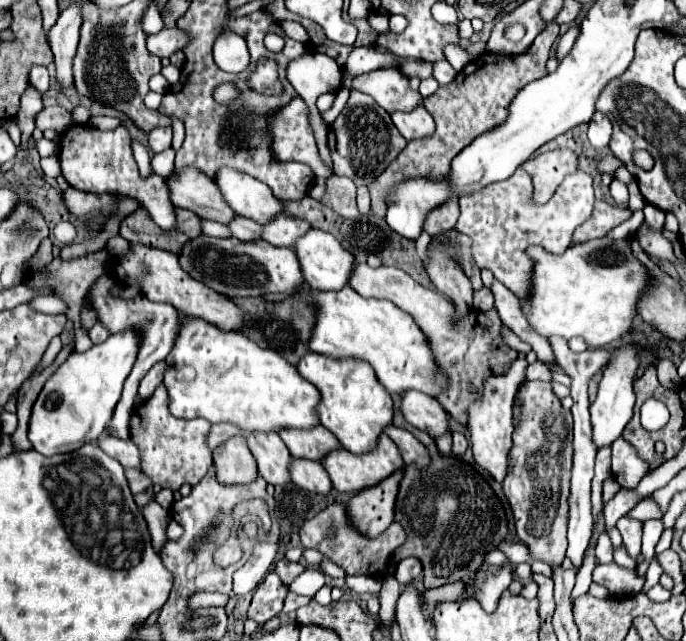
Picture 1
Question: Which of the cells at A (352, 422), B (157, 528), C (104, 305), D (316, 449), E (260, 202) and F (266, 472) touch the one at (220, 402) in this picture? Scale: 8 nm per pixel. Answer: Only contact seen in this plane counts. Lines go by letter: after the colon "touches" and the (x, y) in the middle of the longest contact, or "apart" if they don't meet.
A: touches (316, 388)
B: apart
C: touches (176, 337)
D: touches (298, 428)
E: apart
F: touches (262, 432)

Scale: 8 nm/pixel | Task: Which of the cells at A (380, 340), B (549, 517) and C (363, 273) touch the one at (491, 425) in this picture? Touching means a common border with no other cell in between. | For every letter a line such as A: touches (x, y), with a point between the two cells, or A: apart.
A: apart
B: touches (508, 455)
C: touches (497, 375)

